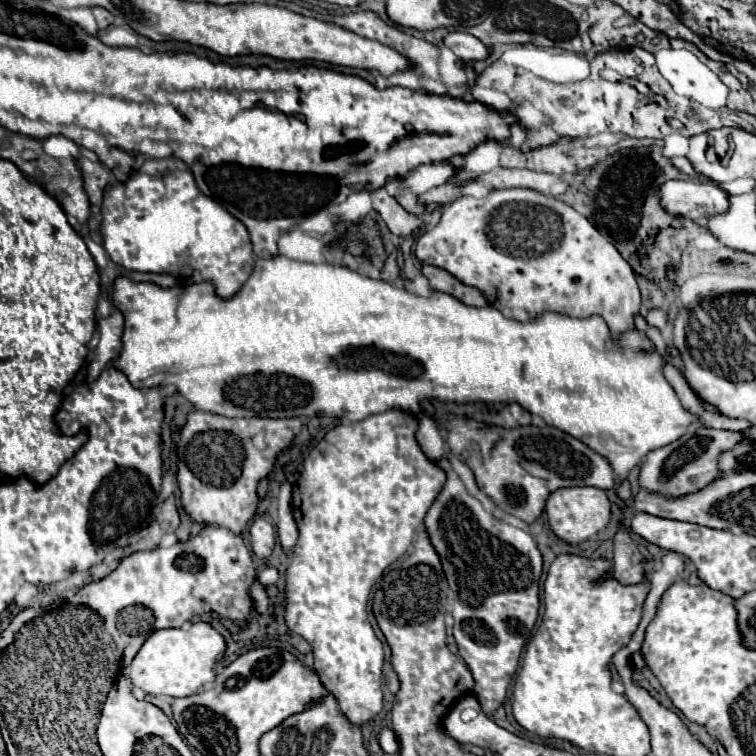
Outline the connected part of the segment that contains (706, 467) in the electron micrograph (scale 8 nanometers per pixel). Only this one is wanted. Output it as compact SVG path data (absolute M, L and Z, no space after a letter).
M692 426L684 436L680 436L672 444L656 448L646 456L646 460L642 464L642 472L640 472L640 482L644 482L646 490L660 492L666 496L682 496L688 492L696 492L720 476L720 472L716 468L718 454L722 450L732 448L742 438L744 436L740 432Z

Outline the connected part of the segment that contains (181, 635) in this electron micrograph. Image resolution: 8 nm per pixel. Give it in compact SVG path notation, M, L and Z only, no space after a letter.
M194 622L186 628L154 630L130 664L130 680L148 694L186 697L216 678L216 664L226 652L224 636L208 622Z

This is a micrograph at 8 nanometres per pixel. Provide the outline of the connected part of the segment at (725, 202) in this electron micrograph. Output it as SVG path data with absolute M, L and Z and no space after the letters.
M668 180L660 186L660 200L670 214L690 218L698 224L730 208L728 194L714 182Z

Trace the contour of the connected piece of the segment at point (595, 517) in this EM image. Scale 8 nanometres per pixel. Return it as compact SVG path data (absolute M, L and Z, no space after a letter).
M574 486L574 488L558 488L552 492L546 500L546 514L550 528L558 538L562 538L568 544L580 544L600 532L608 520L610 520L610 506L608 506L608 496L604 490L594 488L594 486Z

